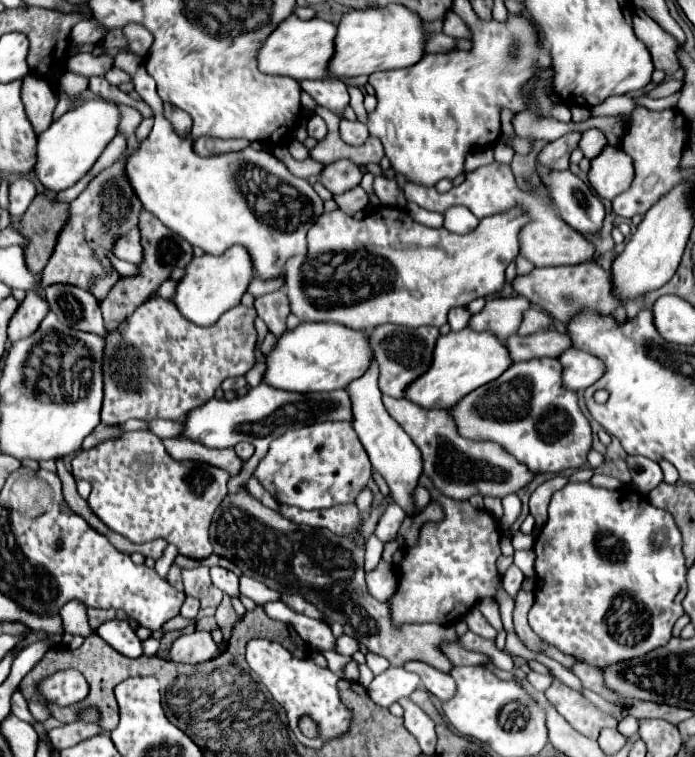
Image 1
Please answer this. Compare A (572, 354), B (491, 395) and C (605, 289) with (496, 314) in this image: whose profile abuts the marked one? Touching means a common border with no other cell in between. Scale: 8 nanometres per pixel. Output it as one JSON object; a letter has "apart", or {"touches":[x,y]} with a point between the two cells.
{"A":"apart","B":"apart","C":{"touches":[526,299]}}

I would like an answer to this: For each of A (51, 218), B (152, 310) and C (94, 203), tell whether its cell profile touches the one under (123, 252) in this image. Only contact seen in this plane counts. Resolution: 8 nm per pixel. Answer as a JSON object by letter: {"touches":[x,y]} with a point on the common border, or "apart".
{"A":"apart","B":"apart","C":{"touches":[121,235]}}

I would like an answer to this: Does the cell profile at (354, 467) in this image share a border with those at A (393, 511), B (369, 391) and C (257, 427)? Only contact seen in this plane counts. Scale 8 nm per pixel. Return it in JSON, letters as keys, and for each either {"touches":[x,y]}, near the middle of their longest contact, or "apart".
{"A":"apart","B":{"touches":[362,445]},"C":{"touches":[293,429]}}

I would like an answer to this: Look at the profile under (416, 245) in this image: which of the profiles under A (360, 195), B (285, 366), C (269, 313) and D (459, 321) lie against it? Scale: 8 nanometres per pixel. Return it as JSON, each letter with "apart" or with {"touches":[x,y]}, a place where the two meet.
{"A":{"touches":[345,212]},"B":{"touches":[338,323]},"C":{"touches":[287,298]},"D":{"touches":[451,309]}}

